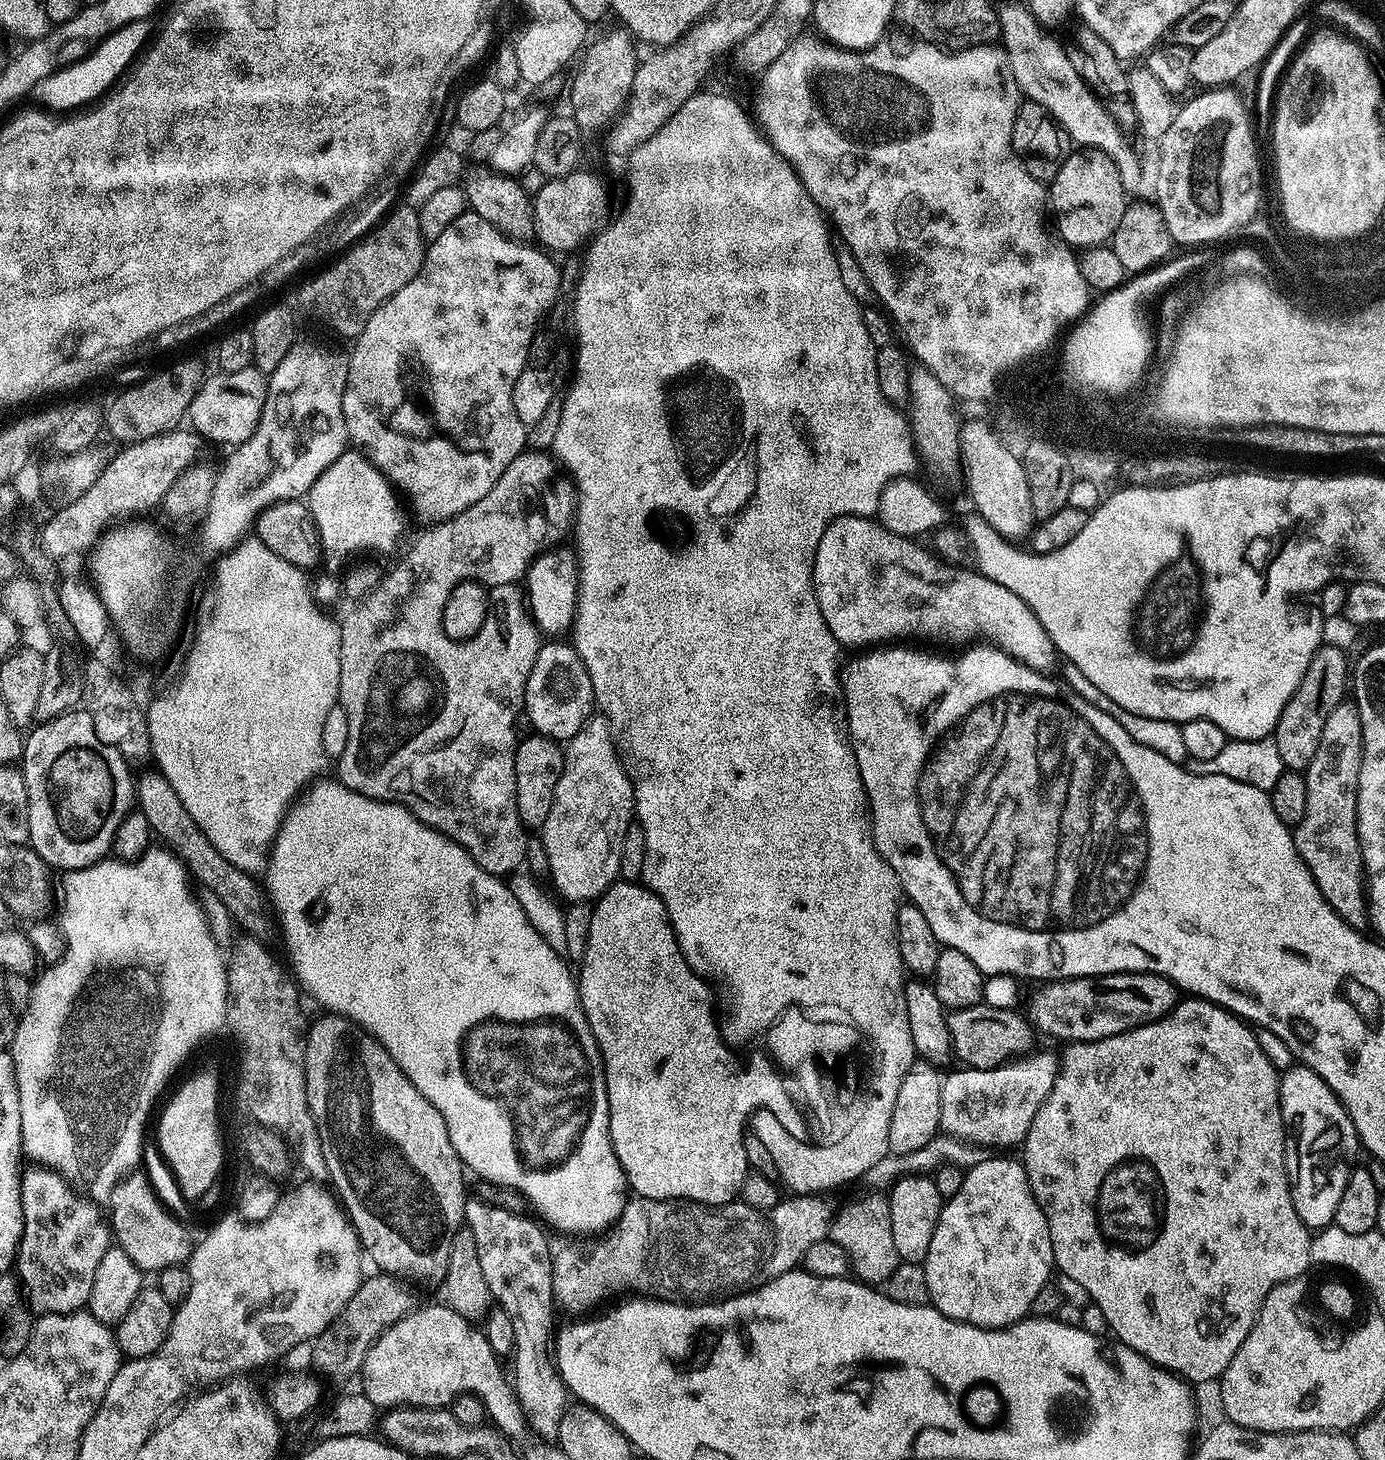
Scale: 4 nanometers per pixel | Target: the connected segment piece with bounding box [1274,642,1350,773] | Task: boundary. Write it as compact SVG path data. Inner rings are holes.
M1321 643L1314 658L1310 658L1310 666L1306 666L1306 674L1302 674L1302 682L1298 682L1298 690L1294 690L1276 723L1274 737L1278 752L1285 769L1293 772L1303 773L1310 762L1314 762L1326 718L1330 718L1330 710L1334 710L1334 706L1345 703L1350 688L1350 660L1344 657L1342 649L1328 643Z

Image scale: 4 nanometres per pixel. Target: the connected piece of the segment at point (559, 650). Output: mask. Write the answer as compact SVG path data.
M541 643L538 654L534 658L534 666L530 670L530 678L524 691L524 707L526 720L533 724L539 735L549 740L567 742L593 715L596 699L590 682L590 674L582 662L582 658L571 643Z

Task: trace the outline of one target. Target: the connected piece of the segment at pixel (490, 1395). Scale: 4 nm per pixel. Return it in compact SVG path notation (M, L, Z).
M443 1302L428 1304L422 1308L414 1310L409 1316L403 1316L397 1324L376 1337L370 1346L362 1369L364 1396L370 1398L370 1402L380 1410L405 1406L447 1409L457 1397L475 1397L484 1404L487 1419L496 1423L495 1431L503 1432L513 1442L519 1442L524 1435L529 1435L530 1429L524 1421L516 1389L510 1383L509 1377L508 1380L504 1377L504 1372L500 1369L502 1360L490 1348L485 1333L473 1321L462 1318L462 1314Z

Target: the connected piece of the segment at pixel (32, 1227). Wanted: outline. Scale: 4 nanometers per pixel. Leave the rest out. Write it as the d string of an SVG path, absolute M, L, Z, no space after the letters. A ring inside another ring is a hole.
M28 1167L20 1173L24 1225L16 1248L14 1272L29 1313L65 1316L87 1305L98 1262L102 1262L102 1254L113 1247L114 1237L97 1201L77 1190L53 1168Z

